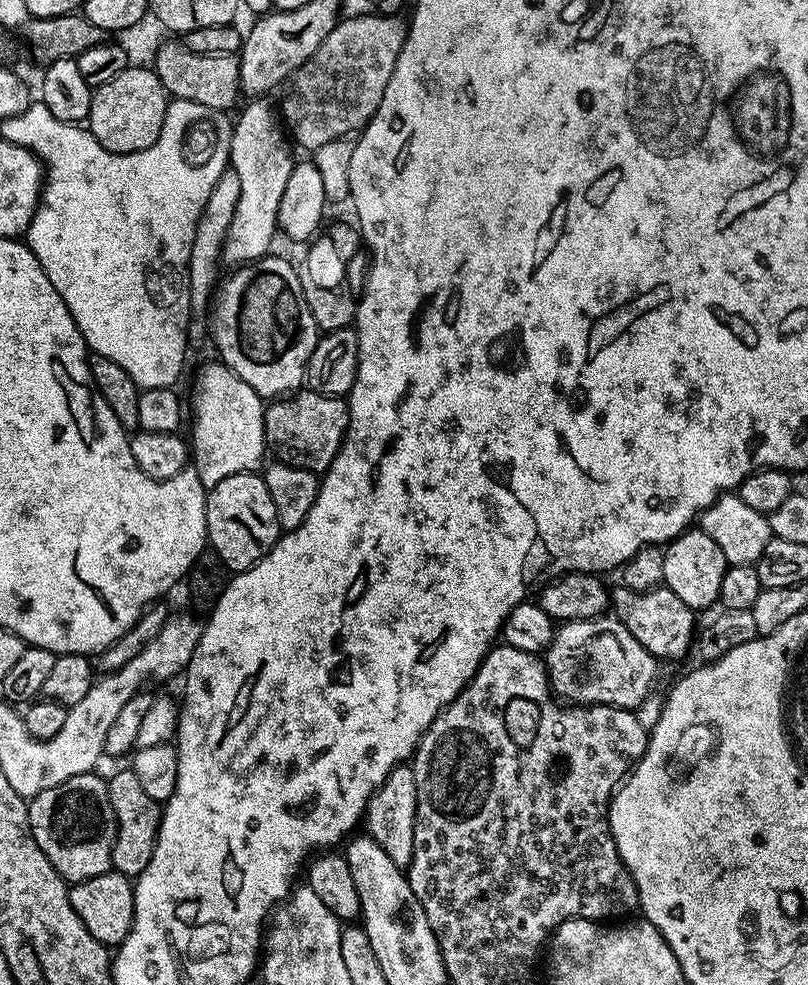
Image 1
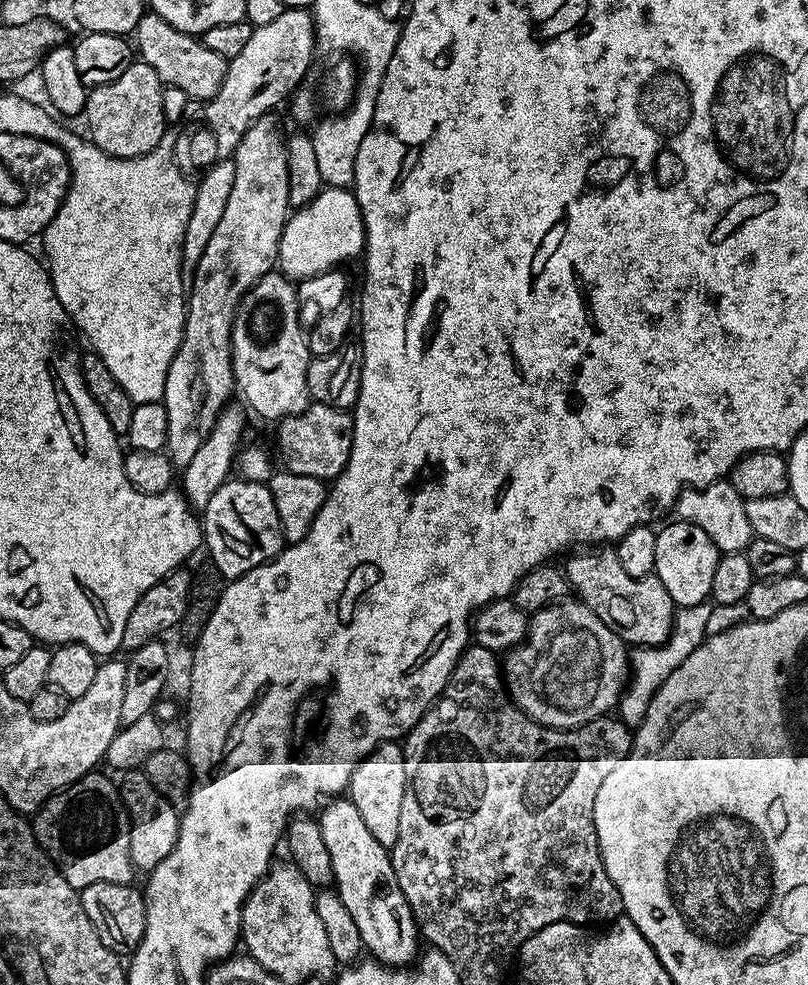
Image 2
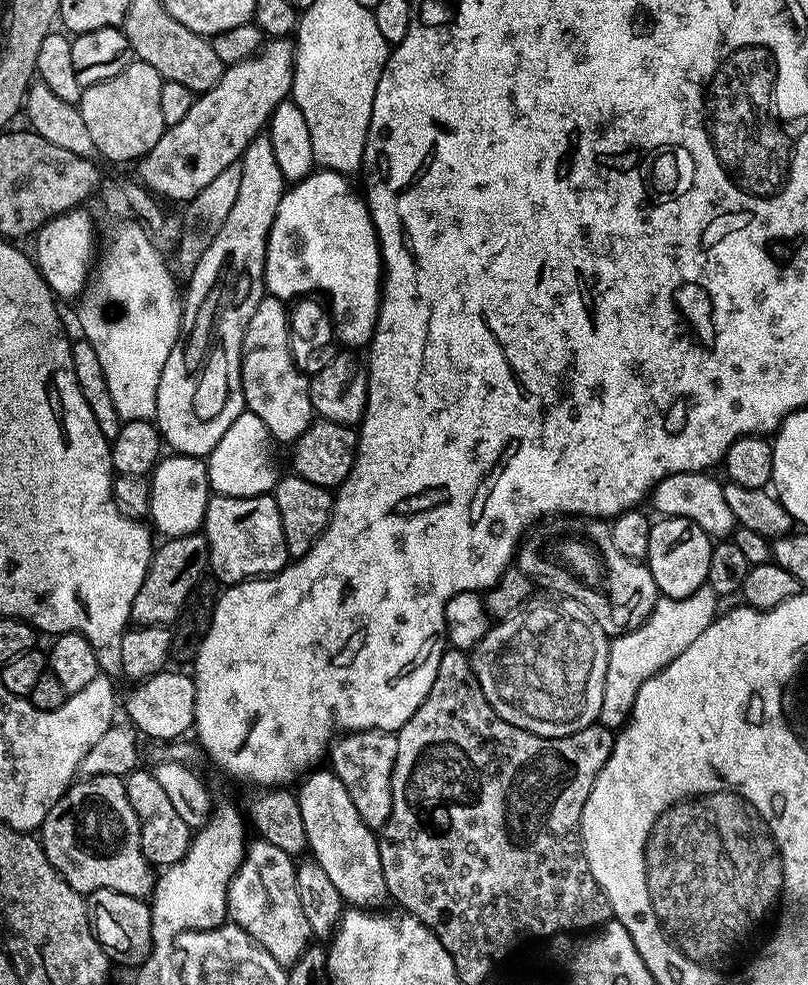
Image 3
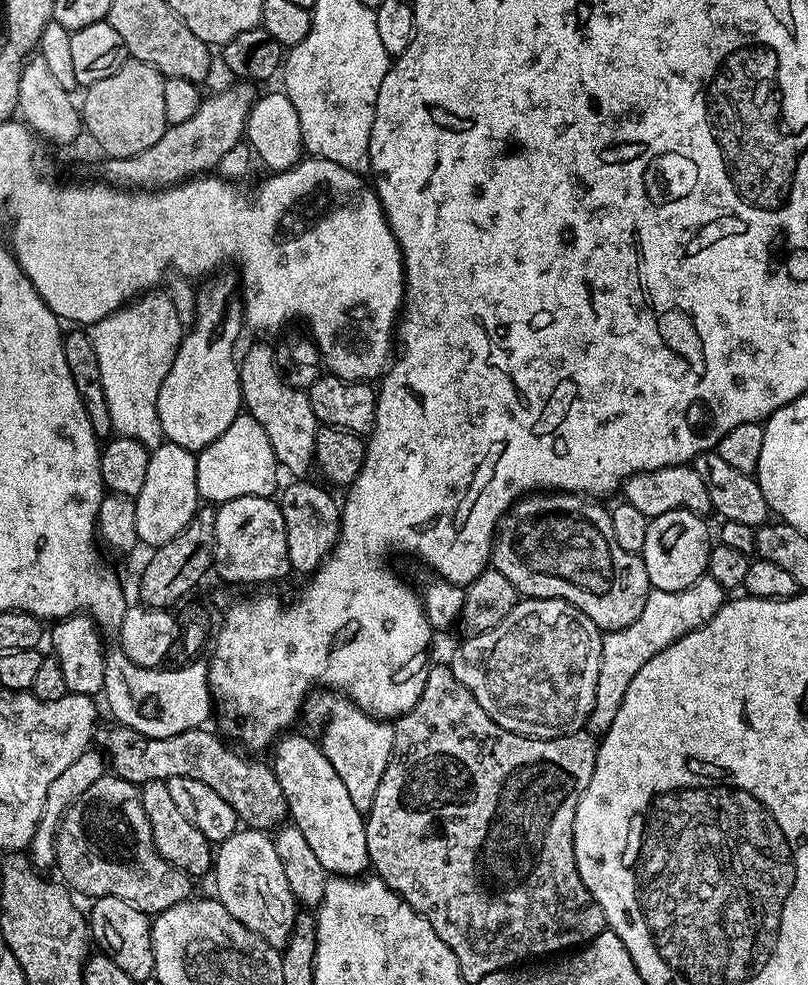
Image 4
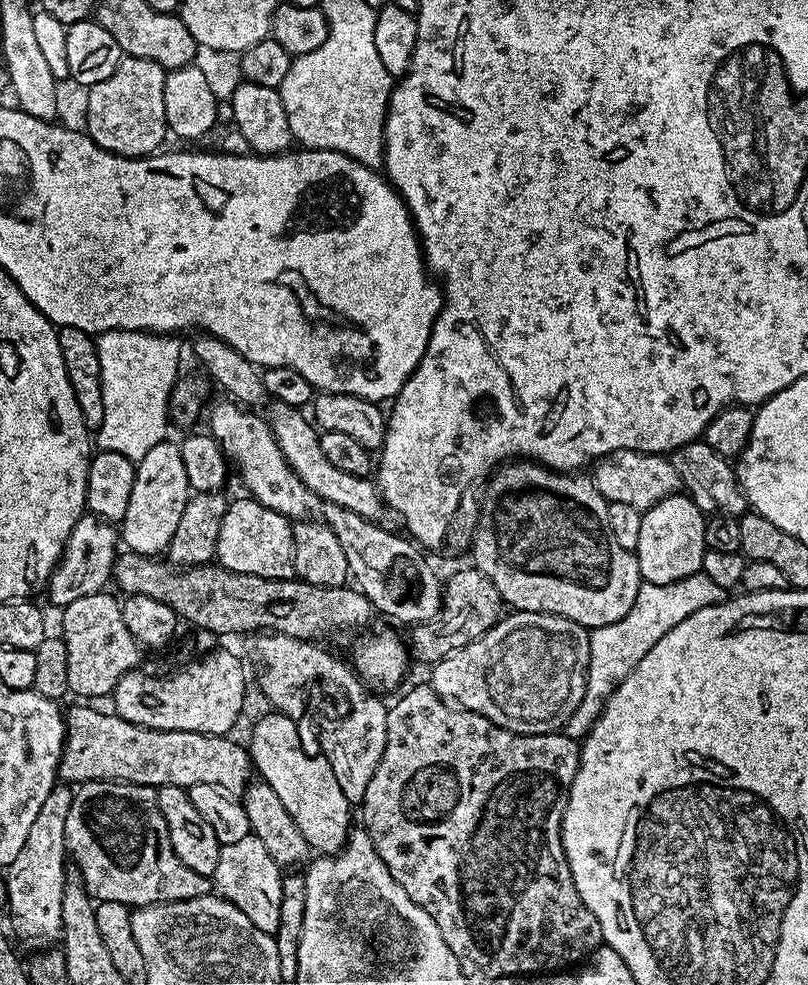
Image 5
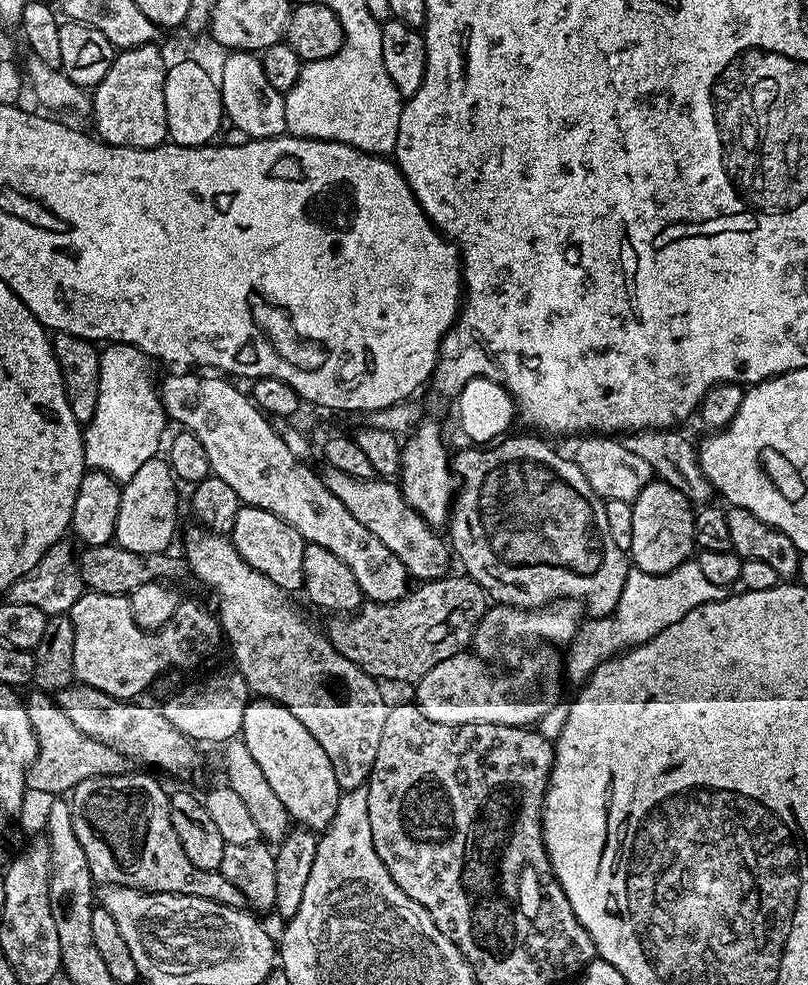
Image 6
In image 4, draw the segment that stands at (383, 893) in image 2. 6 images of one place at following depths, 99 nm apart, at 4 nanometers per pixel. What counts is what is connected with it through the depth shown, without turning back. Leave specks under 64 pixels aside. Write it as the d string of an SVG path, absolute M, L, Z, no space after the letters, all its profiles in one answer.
M284 734L277 739L270 759L270 767L288 803L291 823L302 830L307 844L313 848L318 862L322 862L328 873L332 876L363 877L370 868L366 850L365 813L354 806L342 778L338 778L334 766L330 766L319 743L313 737L311 740L308 736L292 735Z

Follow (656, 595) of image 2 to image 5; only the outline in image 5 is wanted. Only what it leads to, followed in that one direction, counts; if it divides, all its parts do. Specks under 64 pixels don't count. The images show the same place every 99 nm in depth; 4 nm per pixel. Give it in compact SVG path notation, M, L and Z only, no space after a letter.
M516 458L492 473L479 505L480 516L470 545L471 563L494 582L494 590L509 609L558 614L589 630L626 618L634 598L638 598L640 567L635 555L618 546L614 534L608 532L609 503L592 485L591 475L558 472L539 462Z

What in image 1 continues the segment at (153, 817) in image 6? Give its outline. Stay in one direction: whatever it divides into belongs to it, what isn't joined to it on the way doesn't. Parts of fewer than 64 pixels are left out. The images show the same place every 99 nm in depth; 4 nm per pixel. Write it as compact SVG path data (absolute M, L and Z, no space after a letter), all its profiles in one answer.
M95 771L78 774L58 786L50 786L50 790L42 790L42 794L28 800L28 817L34 842L38 842L42 854L50 858L50 866L58 870L58 874L65 882L98 878L98 874L113 871L112 851L116 837L114 806L110 806L107 779L103 775L101 777L96 775Z

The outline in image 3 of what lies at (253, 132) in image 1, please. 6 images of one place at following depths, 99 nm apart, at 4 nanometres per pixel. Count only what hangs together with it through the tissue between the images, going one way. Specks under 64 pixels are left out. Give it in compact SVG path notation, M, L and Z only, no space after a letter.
M266 134L253 138L238 163L242 166L238 199L234 201L230 214L226 214L222 230L214 234L214 242L206 246L206 254L198 258L194 270L187 277L188 292L186 288L182 296L180 338L176 341L174 350L170 350L166 366L162 366L162 378L158 378L158 402L154 423L160 429L163 443L167 447L169 444L181 457L207 458L218 446L218 442L222 441L223 435L233 425L234 420L246 410L240 377L240 356L244 353L246 326L250 326L254 310L258 310L260 301L266 295L264 267L268 235L278 214L278 202L282 202L284 197L286 181L282 170L278 170L278 162L274 159L274 146L270 146L270 138Z

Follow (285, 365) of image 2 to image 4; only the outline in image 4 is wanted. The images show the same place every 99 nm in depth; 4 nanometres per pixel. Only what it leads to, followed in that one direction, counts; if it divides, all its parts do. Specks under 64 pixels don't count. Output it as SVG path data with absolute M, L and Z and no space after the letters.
M256 344L248 353L243 353L240 365L240 399L246 412L258 420L266 432L279 467L285 473L293 472L296 478L304 478L314 468L316 455L316 429L318 421L310 410L307 391L288 384L282 368L276 365L276 356L268 344Z

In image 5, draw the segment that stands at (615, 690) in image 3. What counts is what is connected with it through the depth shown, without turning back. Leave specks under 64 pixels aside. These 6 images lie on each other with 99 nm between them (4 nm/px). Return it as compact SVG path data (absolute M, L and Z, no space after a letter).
M702 570L690 574L690 578L669 584L641 583L638 598L634 598L634 606L630 606L626 618L618 618L618 622L610 622L610 626L598 626L589 631L590 666L586 678L586 694L582 696L576 713L565 722L563 735L577 742L583 741L588 731L600 720L614 690L632 673L634 666L638 666L638 662L650 654L650 649L663 636L670 634L678 622L686 622L690 614L706 606L723 604L729 596L729 589L716 585Z

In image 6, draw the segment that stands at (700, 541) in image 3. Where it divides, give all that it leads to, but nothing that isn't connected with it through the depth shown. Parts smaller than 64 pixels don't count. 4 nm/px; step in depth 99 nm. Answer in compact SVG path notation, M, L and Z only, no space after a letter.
M656 478L646 485L642 494L631 503L634 514L634 542L630 560L635 568L646 574L666 574L693 555L694 505L674 486Z

